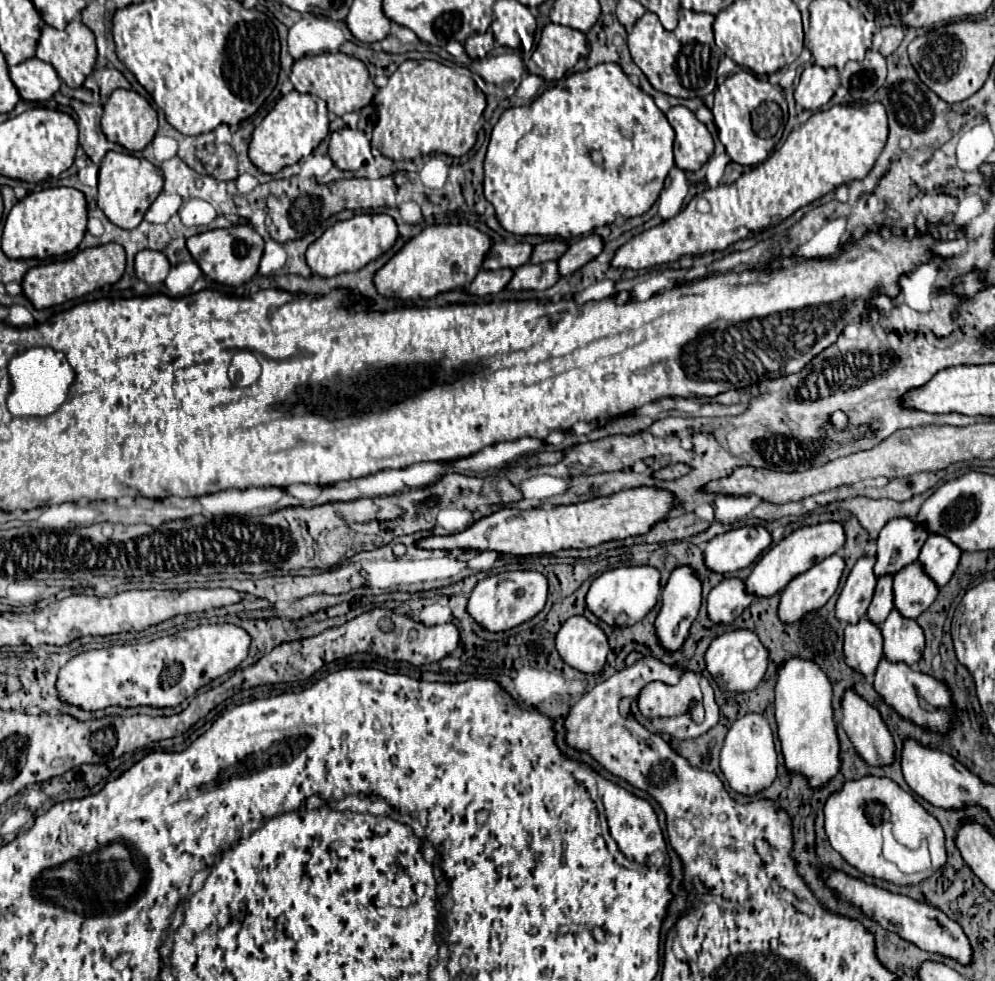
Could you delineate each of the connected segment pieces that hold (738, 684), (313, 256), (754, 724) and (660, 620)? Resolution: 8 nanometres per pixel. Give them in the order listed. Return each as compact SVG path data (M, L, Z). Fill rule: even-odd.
M735 629L721 637L715 637L711 641L711 645L705 653L705 661L707 661L709 673L717 679L721 689L743 693L743 691L755 689L759 685L759 681L763 679L763 675L767 671L769 655L767 655L767 647L763 647L763 643L755 635L755 631Z
M355 215L347 221L337 221L319 239L315 239L309 245L305 259L313 275L335 277L345 271L357 271L369 261L377 259L395 243L397 235L397 225L389 215Z
M747 713L729 727L721 749L721 771L729 787L741 795L755 795L773 783L777 775L777 751L773 743L773 731L763 715Z
M683 565L673 569L667 585L663 587L661 593L661 611L655 619L655 627L657 627L657 635L661 639L661 645L675 651L683 645L683 641L687 639L689 627L695 621L699 607L701 607L701 599L703 599L703 585L699 581L699 577L695 575L695 571L691 571L691 567Z

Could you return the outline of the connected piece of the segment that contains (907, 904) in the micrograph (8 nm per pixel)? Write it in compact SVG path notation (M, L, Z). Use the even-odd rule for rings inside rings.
M823 871L823 877L827 881L827 887L837 891L841 895L841 899L847 899L853 905L857 905L867 917L873 917L875 921L879 921L881 927L899 933L905 941L915 943L923 951L939 953L939 955L951 957L951 959L955 959L963 965L971 965L973 947L971 947L963 927L957 921L949 919L937 907L931 907L927 903L919 903L919 901L905 897L905 895L889 893L889 891L877 887L877 885L869 885L869 883L859 881L859 879L853 879L849 875L841 873L841 871Z

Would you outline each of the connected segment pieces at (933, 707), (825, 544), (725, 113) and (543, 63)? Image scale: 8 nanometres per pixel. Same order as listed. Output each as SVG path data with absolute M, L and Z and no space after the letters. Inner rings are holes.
M881 659L879 667L875 671L875 681L873 681L875 691L885 699L887 705L891 705L901 717L911 719L913 723L945 733L951 727L953 719L953 705L951 705L951 693L945 683L937 681L931 675L925 675L921 671L911 669L905 663L893 663L889 659Z
M835 521L817 523L817 525L809 525L809 527L801 527L801 529L793 531L791 535L787 535L781 543L771 547L771 551L767 551L761 557L761 561L755 565L753 573L745 581L747 591L755 593L759 597L769 597L769 595L775 595L775 593L783 591L785 585L793 577L807 571L809 567L823 561L825 557L841 551L845 547L845 541L847 541L847 537L845 537L845 531L843 531L843 523L835 523Z
M739 71L731 77L727 77L717 89L715 89L715 105L713 105L713 117L715 117L715 125L717 125L717 133L719 133L719 141L725 145L729 157L739 163L739 165L759 165L763 163L769 153L773 151L775 147L775 141L765 141L765 139L759 139L753 129L751 129L751 111L763 103L763 101L775 101L775 103L786 102L781 91L771 85L769 81L761 81L757 79L753 73L747 73L747 71Z
M549 22L541 31L541 38L528 61L527 70L543 79L561 79L579 57L587 57L587 39L581 31Z

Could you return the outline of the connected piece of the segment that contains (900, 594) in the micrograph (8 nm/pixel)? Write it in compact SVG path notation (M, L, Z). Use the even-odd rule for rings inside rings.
M919 561L911 563L911 567L903 567L903 571L893 577L895 607L903 617L917 619L935 601L937 593L937 583L923 571Z

